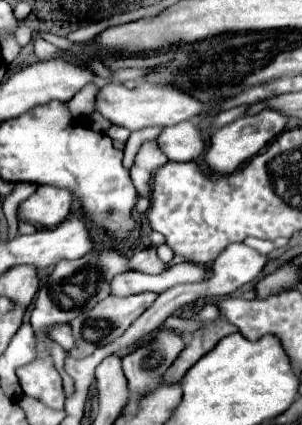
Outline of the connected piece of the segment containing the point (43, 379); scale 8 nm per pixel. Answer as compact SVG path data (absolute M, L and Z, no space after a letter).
M36 339L36 343L38 343L38 361L24 365L16 371L22 391L52 409L64 409L66 395L62 389L62 377L54 369L50 351L44 345L44 341Z

